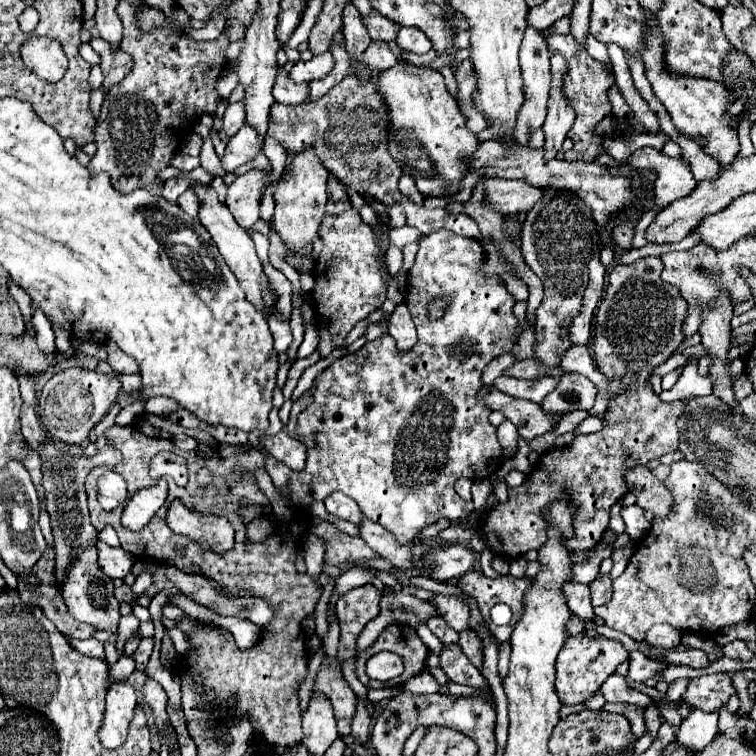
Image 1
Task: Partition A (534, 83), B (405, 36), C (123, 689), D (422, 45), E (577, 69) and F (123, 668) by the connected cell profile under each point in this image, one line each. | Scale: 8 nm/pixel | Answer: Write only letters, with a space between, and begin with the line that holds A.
A
B D
C
E
F

